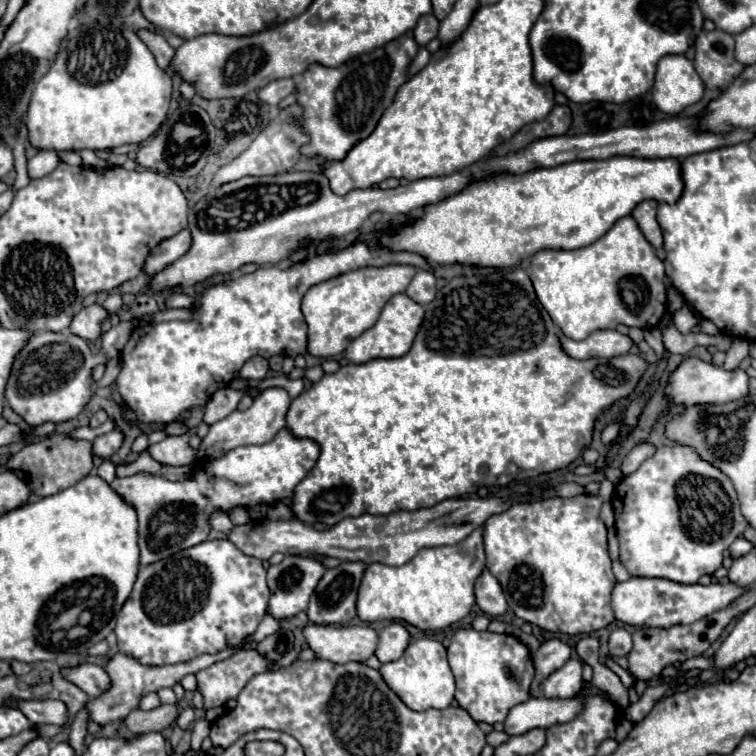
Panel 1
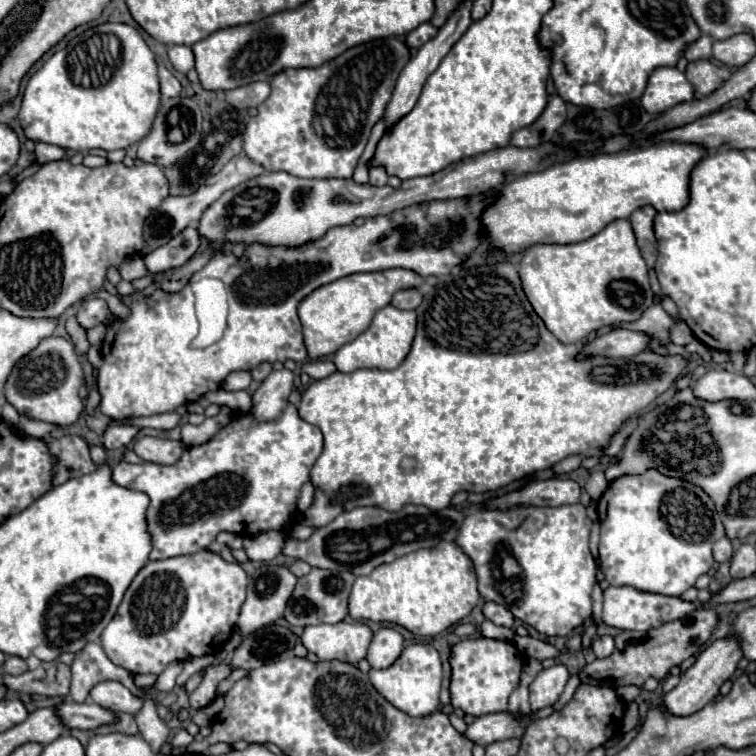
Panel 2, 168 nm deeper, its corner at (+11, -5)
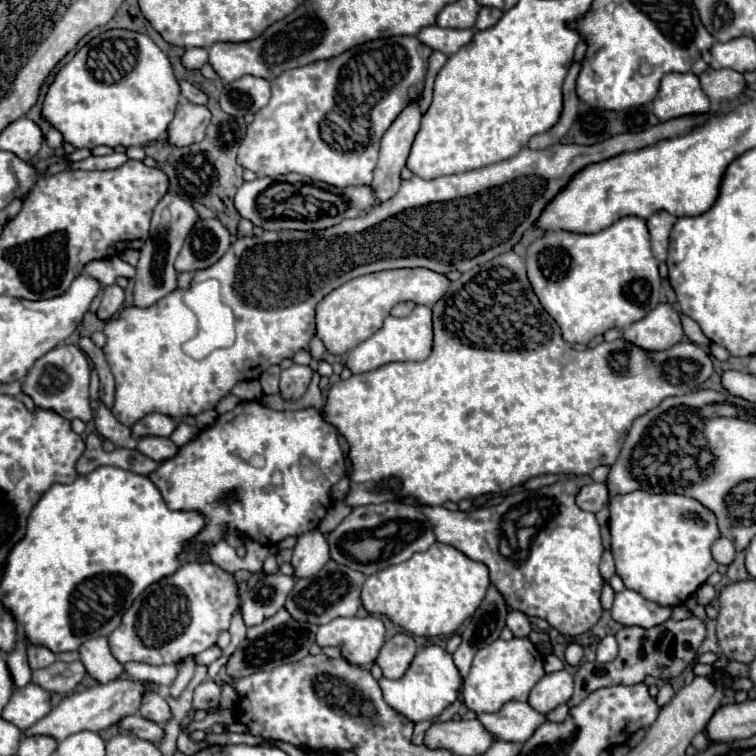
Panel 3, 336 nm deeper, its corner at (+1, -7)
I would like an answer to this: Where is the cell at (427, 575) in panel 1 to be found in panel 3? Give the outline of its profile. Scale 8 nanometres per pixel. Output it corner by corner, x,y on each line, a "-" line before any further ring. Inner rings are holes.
435,542
429,550
413,554
407,562
389,566
363,584
363,606
369,614
385,614
413,636
453,634
481,604
489,586
489,570
483,562
467,558
453,546

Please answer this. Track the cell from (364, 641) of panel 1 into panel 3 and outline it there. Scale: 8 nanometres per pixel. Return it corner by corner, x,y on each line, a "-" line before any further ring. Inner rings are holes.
371,614
365,618
335,618
319,626
317,644
321,648
337,646
347,662
367,666
375,662
381,646
385,644
385,626
381,618

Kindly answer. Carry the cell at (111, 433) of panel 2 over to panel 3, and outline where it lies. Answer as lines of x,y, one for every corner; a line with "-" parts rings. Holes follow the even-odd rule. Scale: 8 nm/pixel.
147,414
133,426
133,436
171,436
171,432
177,428
177,420
165,414

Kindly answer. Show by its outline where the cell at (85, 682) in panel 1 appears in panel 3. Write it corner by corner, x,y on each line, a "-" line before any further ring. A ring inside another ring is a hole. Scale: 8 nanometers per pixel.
157,692
145,694
139,712
141,712
143,718
147,718
147,720
151,720
151,722
157,722
157,724
165,724
165,722
169,722
171,716
173,716
169,704
167,704

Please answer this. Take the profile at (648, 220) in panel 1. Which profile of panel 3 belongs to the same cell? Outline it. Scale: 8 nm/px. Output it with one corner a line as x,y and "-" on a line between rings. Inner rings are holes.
655,212
649,220
647,220
647,226
649,226
649,234
651,234
651,250
653,250
653,256
657,260
667,260
667,246
669,246
669,232
671,232
671,226
675,224
675,216
667,214
667,212

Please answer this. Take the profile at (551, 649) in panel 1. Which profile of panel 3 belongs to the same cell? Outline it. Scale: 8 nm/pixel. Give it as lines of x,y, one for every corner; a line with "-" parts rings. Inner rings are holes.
507,702
499,712
495,714
477,714
477,720
483,724
483,728
501,742
515,742
515,744
523,744
527,742
527,738
531,738
531,734
545,722
545,716
535,712
527,702

